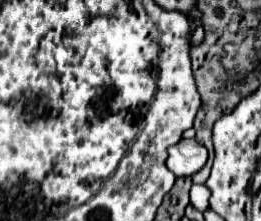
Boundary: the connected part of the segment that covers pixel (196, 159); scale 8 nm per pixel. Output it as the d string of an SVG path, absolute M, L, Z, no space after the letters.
M181 138L175 146L169 148L167 166L177 176L191 176L207 162L207 148L195 140Z

